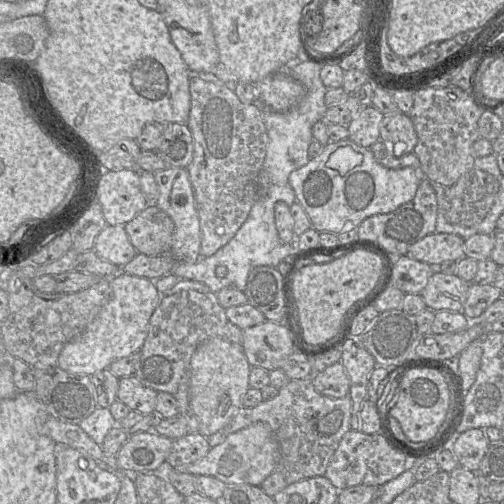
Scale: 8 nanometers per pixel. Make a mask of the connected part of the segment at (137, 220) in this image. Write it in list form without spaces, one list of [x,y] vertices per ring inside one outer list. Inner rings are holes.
[[[157,205],[148,206],[124,225],[131,244],[140,254],[170,253],[175,225]]]

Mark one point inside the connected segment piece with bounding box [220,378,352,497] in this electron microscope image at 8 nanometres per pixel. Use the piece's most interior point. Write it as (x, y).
(308, 426)

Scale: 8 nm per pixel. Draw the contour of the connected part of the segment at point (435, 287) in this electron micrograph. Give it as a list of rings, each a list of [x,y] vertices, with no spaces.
[[[434,272],[420,295],[427,308],[434,312],[451,310],[462,312],[471,283],[456,274]]]

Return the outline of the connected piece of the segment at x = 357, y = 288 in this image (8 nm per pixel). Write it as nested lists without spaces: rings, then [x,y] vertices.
[[[356,250],[325,264],[310,264],[292,278],[291,290],[296,307],[300,339],[306,346],[326,343],[339,330],[346,310],[362,300],[378,283],[380,258],[365,250]]]

